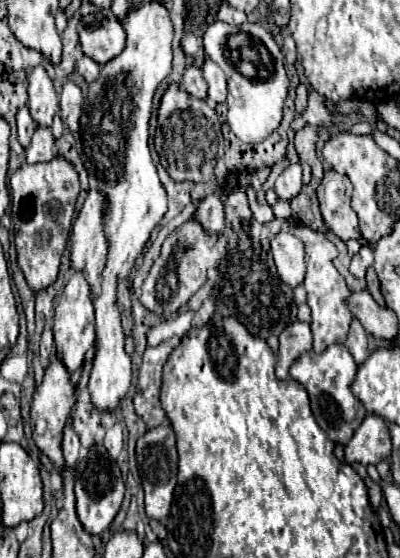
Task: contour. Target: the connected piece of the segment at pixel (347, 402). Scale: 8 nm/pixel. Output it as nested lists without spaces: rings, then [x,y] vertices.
[[[331,344],[323,354],[307,352],[299,356],[299,360],[291,366],[289,374],[295,382],[299,382],[311,400],[311,410],[317,420],[317,424],[323,428],[323,432],[339,444],[347,444],[355,432],[355,428],[365,418],[363,404],[353,396],[351,382],[355,380],[357,364],[353,356],[347,352],[343,344]]]

